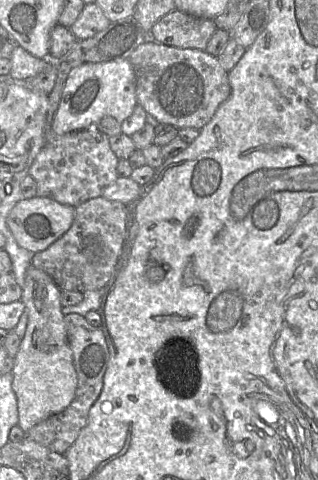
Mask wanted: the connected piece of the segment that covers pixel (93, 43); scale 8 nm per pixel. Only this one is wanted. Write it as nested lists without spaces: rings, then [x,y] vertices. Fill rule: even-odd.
[[[133,16],[116,22],[111,22],[104,30],[98,32],[93,37],[77,40],[69,53],[57,61],[56,82],[52,91],[48,95],[47,125],[51,127],[53,117],[58,109],[63,87],[72,69],[84,63],[100,63],[115,59],[128,59],[138,46],[150,40],[152,40],[151,31],[150,33],[146,32]]]

